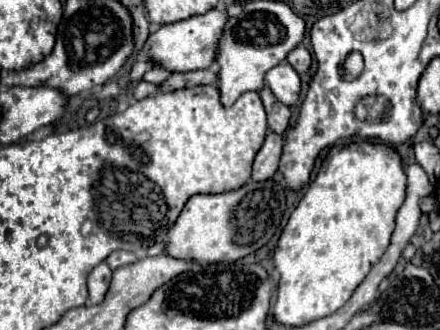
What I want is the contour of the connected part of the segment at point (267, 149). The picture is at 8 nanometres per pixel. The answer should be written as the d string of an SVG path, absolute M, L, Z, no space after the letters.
M268 131L268 135L254 159L252 181L266 181L276 173L278 161L282 155L282 145L284 145L284 137L274 131Z

